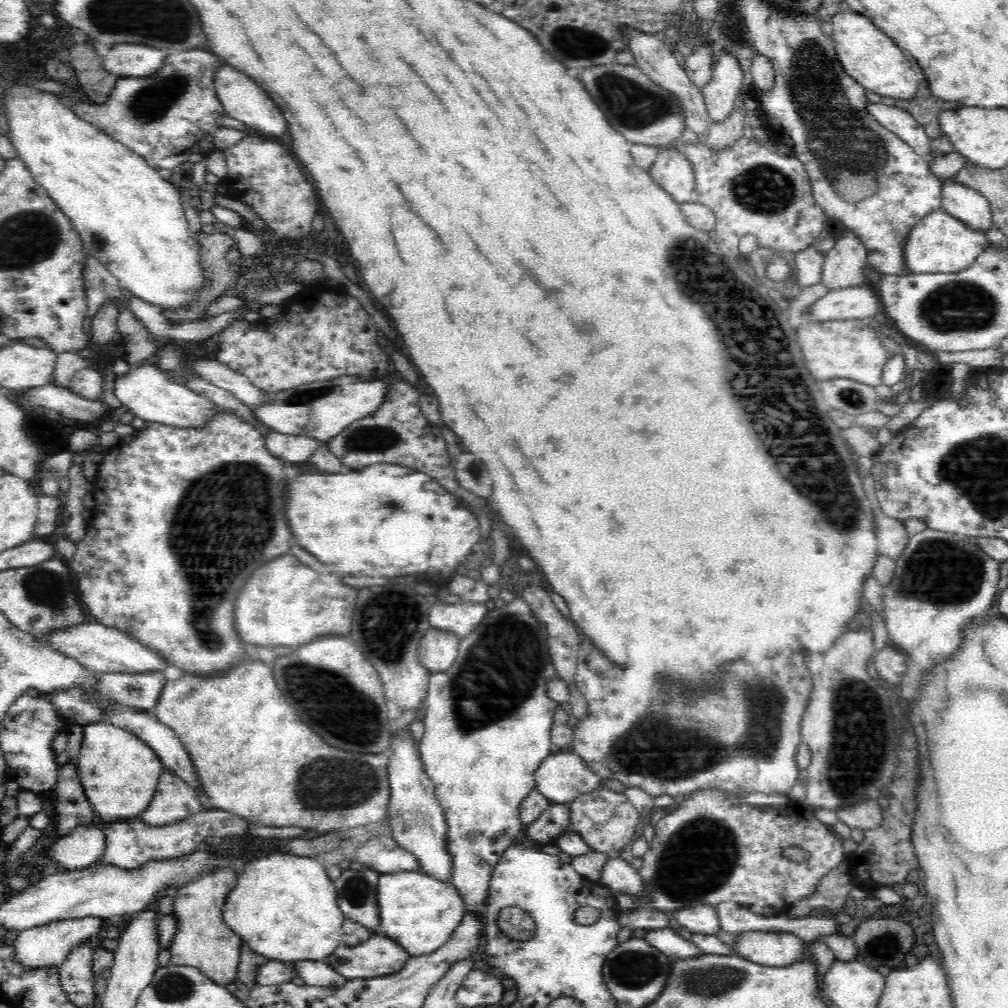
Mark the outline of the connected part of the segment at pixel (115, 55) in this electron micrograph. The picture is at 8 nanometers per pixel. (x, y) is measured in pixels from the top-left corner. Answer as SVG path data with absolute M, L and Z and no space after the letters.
M120 43L111 46L102 57L106 71L120 77L147 77L154 74L168 53L144 43Z

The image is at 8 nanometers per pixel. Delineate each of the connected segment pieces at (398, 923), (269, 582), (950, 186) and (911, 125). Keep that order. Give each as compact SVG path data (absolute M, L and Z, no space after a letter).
M403 870L381 873L377 884L376 897L378 907L380 907L380 922L376 934L396 941L412 957L424 956L442 948L450 940L456 927L460 926L466 910L463 898L451 882L436 880L420 871Z
M280 556L256 570L238 592L234 616L238 637L248 644L304 646L320 636L350 635L358 590L330 574L318 574L294 556Z
M947 179L942 183L941 209L972 230L988 233L993 226L989 200L980 192L954 180Z
M869 102L867 111L880 124L907 142L916 154L929 159L933 151L930 147L931 138L926 134L925 128L913 116L910 116L907 110Z

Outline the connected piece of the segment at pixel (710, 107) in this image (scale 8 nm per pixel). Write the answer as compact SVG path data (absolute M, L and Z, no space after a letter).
M721 52L714 59L712 80L702 86L708 115L713 122L724 122L732 110L740 87L742 86L742 70L736 57L731 52Z

